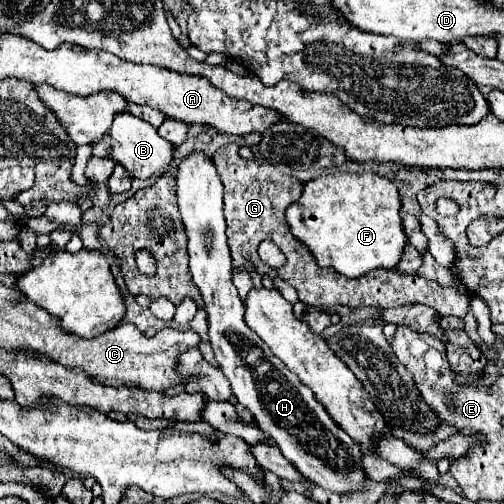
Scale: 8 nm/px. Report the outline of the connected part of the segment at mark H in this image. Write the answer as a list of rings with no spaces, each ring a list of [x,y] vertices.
[[[190,152],[178,166],[176,184],[178,208],[188,234],[190,272],[194,276],[194,284],[204,296],[210,342],[234,396],[252,412],[258,428],[276,442],[282,454],[304,478],[338,494],[360,490],[366,478],[360,448],[344,430],[328,420],[328,412],[316,402],[314,394],[300,384],[282,360],[276,360],[260,336],[256,336],[256,332],[252,332],[244,322],[244,304],[232,282],[232,258],[226,244],[226,222],[222,214],[224,186],[212,158],[204,152]]]

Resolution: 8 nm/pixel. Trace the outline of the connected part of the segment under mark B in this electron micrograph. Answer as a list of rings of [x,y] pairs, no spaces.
[[[120,112],[116,120],[112,120],[112,128],[108,136],[104,136],[98,142],[92,142],[92,156],[96,158],[112,158],[118,164],[122,164],[130,176],[134,178],[150,178],[154,172],[166,170],[168,164],[172,162],[172,150],[174,146],[164,140],[156,128],[152,128],[148,122],[132,116],[130,112]]]

